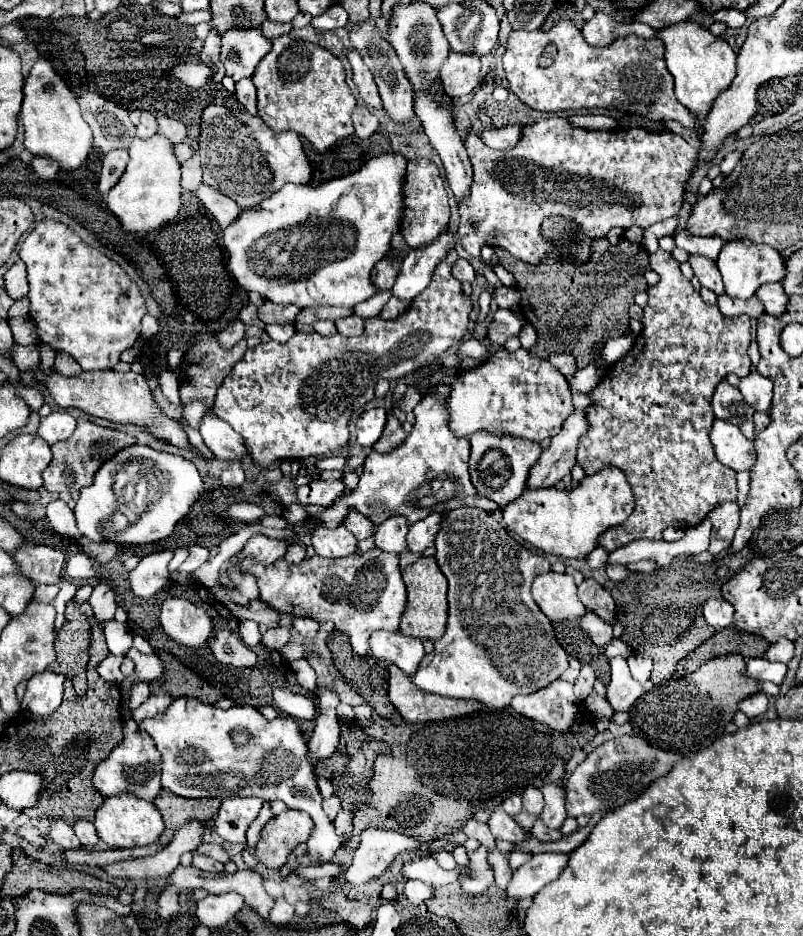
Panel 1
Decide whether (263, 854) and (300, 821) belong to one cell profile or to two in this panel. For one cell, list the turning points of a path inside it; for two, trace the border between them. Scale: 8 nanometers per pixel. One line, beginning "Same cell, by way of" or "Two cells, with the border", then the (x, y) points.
Same cell, by way of (285, 832)

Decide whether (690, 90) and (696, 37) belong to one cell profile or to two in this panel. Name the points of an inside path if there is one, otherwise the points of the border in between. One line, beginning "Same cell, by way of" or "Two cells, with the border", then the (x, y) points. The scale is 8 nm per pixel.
Same cell, by way of (701, 60)

